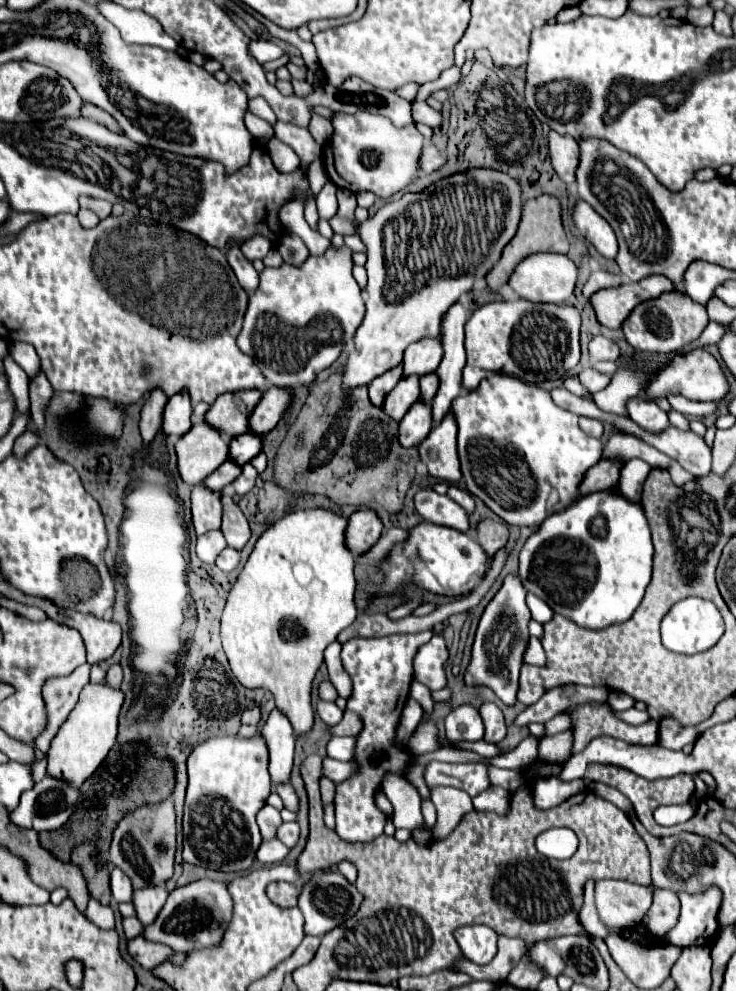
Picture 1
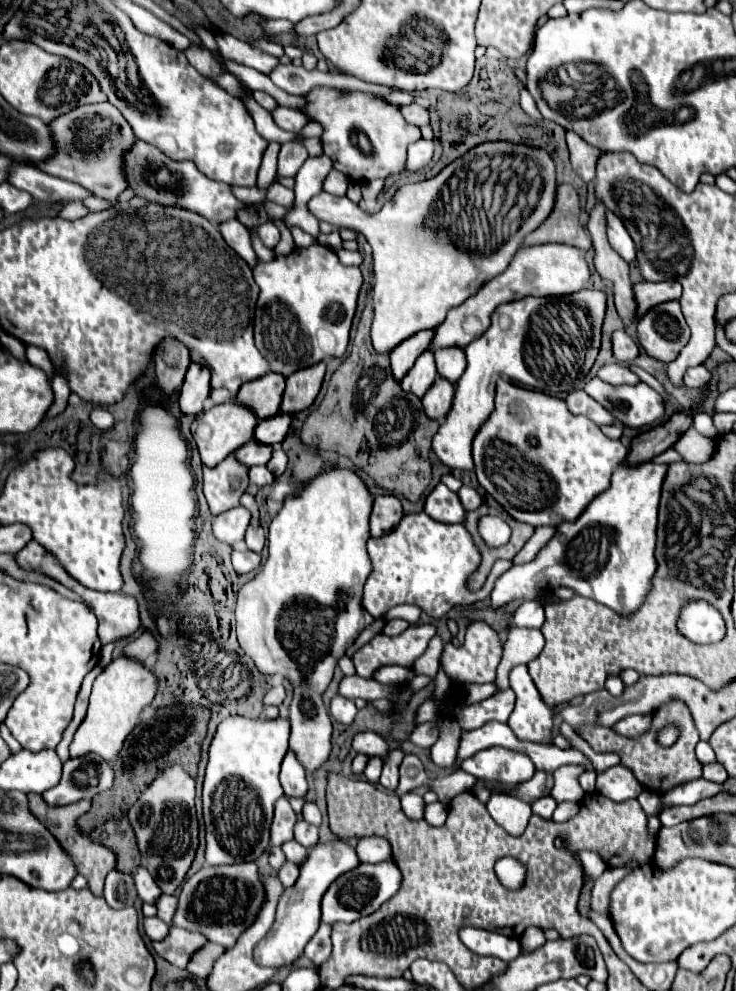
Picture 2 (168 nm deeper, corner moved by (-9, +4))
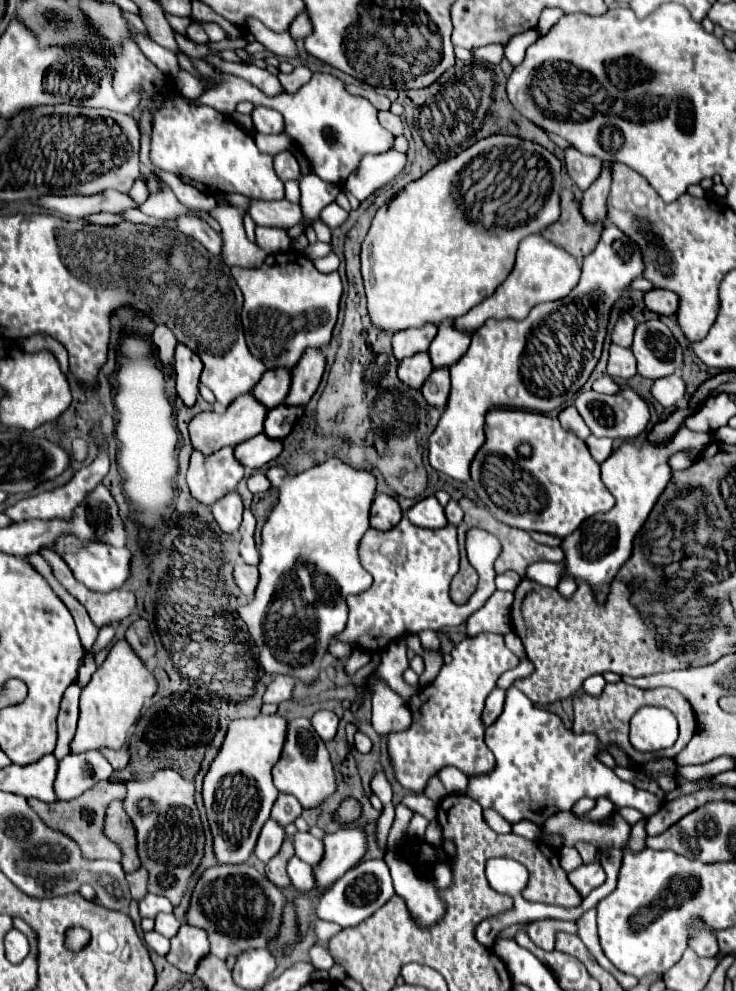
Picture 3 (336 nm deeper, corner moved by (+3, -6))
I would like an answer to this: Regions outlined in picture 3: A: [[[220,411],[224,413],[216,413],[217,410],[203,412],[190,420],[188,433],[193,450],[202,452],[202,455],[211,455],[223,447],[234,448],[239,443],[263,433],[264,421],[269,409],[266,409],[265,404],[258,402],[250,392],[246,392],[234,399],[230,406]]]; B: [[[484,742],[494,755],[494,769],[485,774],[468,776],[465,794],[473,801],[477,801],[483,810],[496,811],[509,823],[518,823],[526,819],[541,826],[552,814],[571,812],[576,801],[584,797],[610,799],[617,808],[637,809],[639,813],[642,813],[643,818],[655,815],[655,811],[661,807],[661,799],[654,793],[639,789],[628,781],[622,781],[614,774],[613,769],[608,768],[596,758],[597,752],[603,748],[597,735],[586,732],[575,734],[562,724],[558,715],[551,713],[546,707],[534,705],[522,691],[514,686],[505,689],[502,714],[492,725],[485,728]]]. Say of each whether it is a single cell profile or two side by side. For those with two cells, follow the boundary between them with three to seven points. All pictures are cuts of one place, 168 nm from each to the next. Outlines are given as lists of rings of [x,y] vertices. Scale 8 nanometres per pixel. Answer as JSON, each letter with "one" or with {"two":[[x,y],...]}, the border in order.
{"A":"one","B":"one"}

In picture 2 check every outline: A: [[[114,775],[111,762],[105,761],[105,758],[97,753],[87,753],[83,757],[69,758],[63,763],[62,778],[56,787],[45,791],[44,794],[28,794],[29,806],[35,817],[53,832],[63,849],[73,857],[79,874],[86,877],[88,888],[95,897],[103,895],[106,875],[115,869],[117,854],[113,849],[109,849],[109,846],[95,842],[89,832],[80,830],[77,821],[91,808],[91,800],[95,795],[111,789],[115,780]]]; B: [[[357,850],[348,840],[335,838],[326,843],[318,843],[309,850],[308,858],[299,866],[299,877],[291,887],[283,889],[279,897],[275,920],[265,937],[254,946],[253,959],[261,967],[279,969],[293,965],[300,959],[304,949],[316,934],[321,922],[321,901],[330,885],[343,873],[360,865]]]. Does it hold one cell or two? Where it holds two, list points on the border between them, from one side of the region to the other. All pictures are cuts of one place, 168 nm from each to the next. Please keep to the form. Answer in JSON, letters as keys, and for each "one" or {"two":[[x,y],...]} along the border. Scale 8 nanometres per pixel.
{"A":{"two":[[42,794],[41,796],[49,804],[63,805],[81,799],[90,800]]},"B":"one"}

